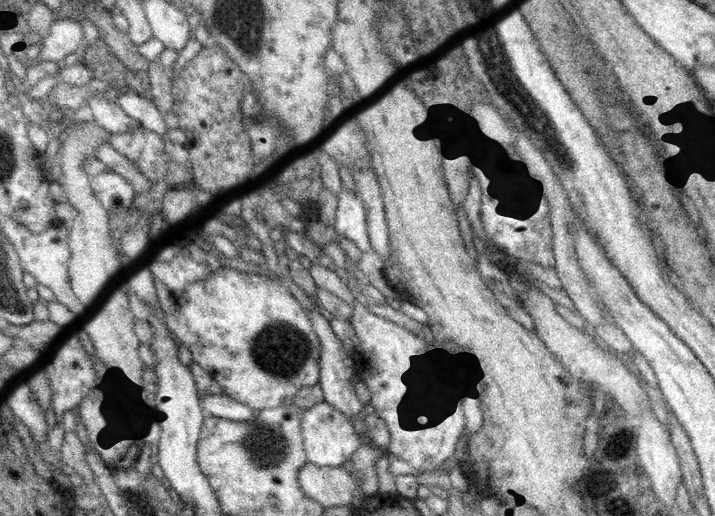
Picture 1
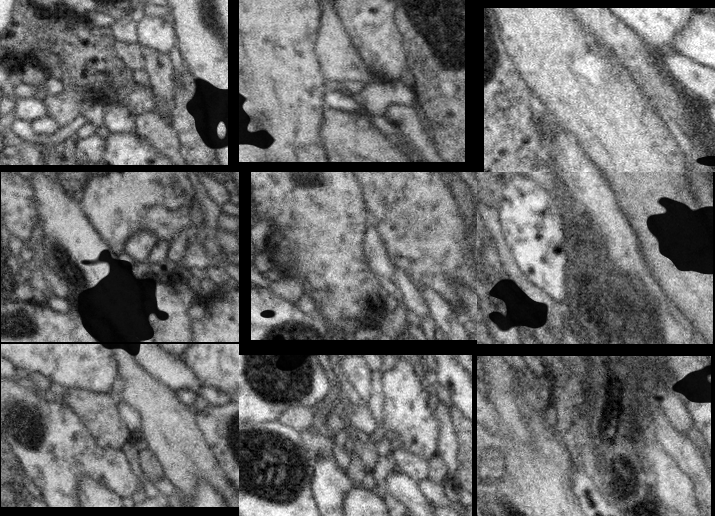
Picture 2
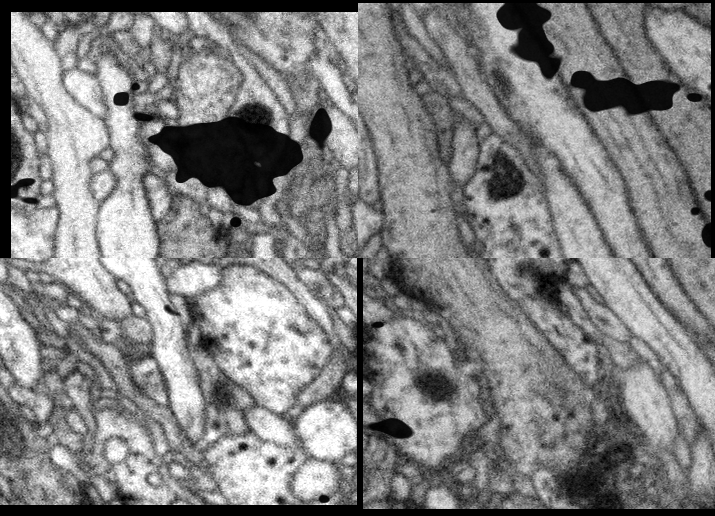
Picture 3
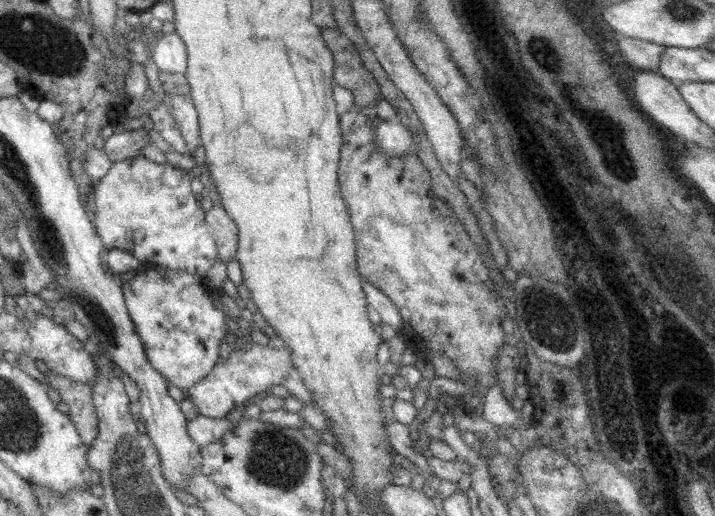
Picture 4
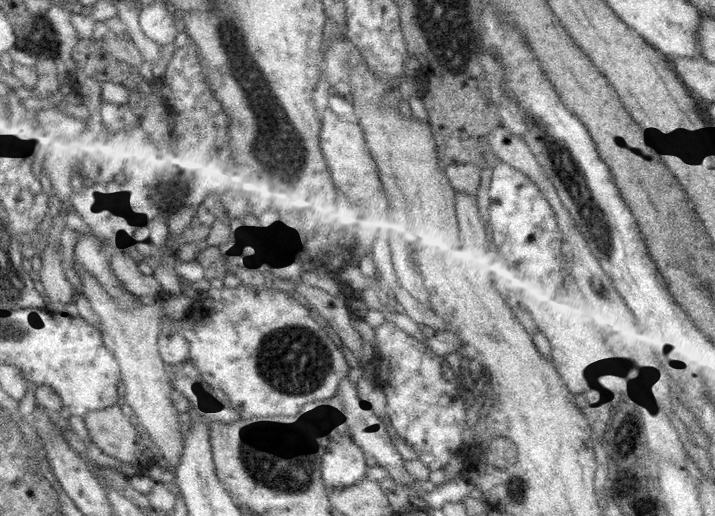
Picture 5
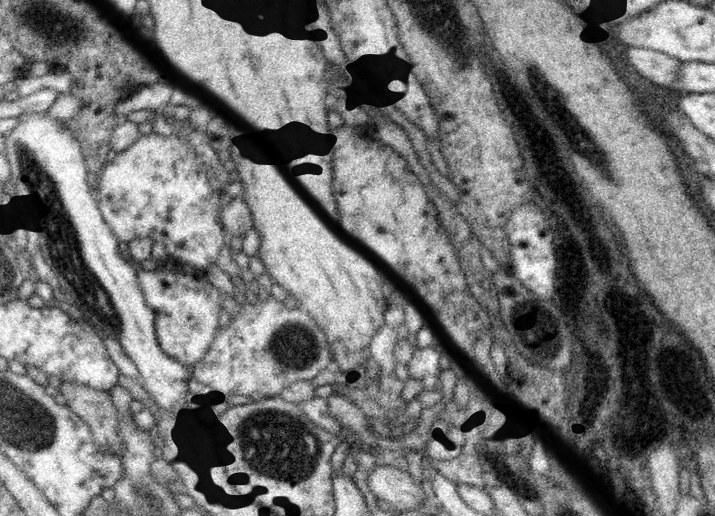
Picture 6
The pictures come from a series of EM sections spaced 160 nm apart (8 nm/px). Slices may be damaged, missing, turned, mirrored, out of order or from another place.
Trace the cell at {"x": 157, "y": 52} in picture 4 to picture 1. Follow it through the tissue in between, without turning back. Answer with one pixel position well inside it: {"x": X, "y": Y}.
{"x": 170, "y": 24}

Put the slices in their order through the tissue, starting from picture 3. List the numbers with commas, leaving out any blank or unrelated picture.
3, 1, 5, 2, 6, 4

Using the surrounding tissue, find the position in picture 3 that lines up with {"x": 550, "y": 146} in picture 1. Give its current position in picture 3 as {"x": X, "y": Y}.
{"x": 554, "y": 160}

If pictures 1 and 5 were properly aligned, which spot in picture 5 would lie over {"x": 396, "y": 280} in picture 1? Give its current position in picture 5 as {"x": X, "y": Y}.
{"x": 412, "y": 293}

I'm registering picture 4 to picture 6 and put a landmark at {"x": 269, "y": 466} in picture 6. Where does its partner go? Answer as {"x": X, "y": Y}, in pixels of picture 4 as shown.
{"x": 261, "y": 475}

